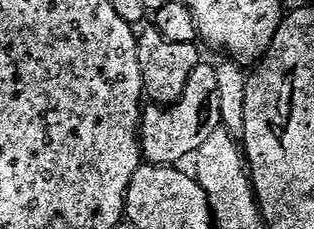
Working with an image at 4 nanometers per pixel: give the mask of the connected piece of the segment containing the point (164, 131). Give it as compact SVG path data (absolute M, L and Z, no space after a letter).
M199 61L190 71L182 94L173 103L159 105L150 101L141 108L138 121L140 155L147 163L178 165L185 155L201 151L206 139L219 130L222 119L222 95L218 92L218 71L210 63Z

